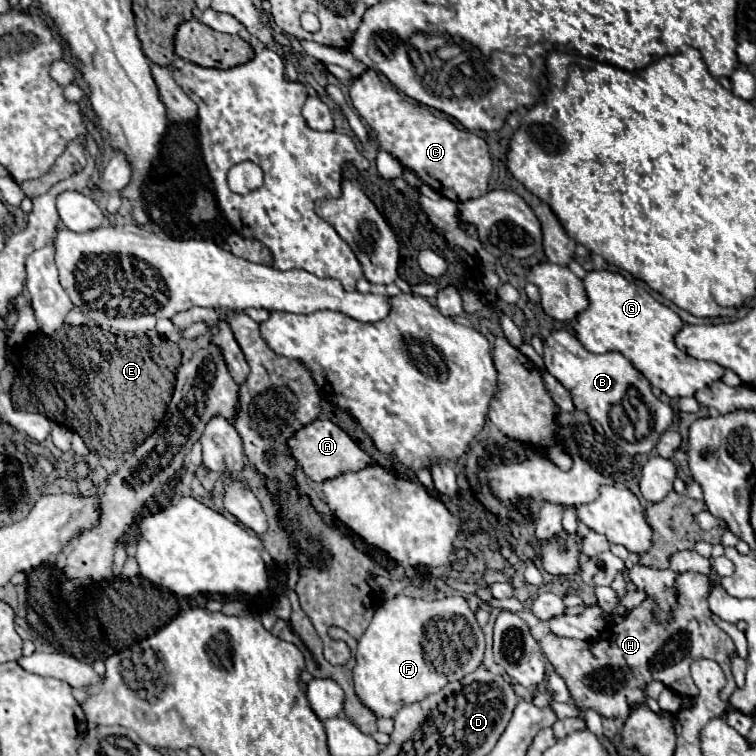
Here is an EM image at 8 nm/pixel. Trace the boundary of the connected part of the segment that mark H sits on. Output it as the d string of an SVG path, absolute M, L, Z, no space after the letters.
M685 572L677 576L675 588L679 588L679 604L675 604L675 612L671 612L671 620L667 620L667 624L655 624L655 600L645 598L619 622L611 622L595 642L557 638L555 634L547 634L539 640L539 646L543 648L549 664L559 676L563 676L575 706L581 710L591 708L611 720L625 720L635 704L645 702L647 684L653 680L663 682L679 696L695 698L699 688L689 674L689 666L695 658L711 658L723 668L727 684L719 696L729 700L737 688L729 664L735 646L733 640L709 618L711 612L707 598L711 582L705 574Z

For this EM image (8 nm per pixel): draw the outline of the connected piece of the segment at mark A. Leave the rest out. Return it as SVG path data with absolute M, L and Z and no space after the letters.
M327 418L313 420L311 424L307 424L307 428L295 432L295 436L287 440L287 444L291 444L291 456L295 456L299 470L305 472L311 482L325 482L347 472L357 472L371 464L371 456L365 454L337 424Z

